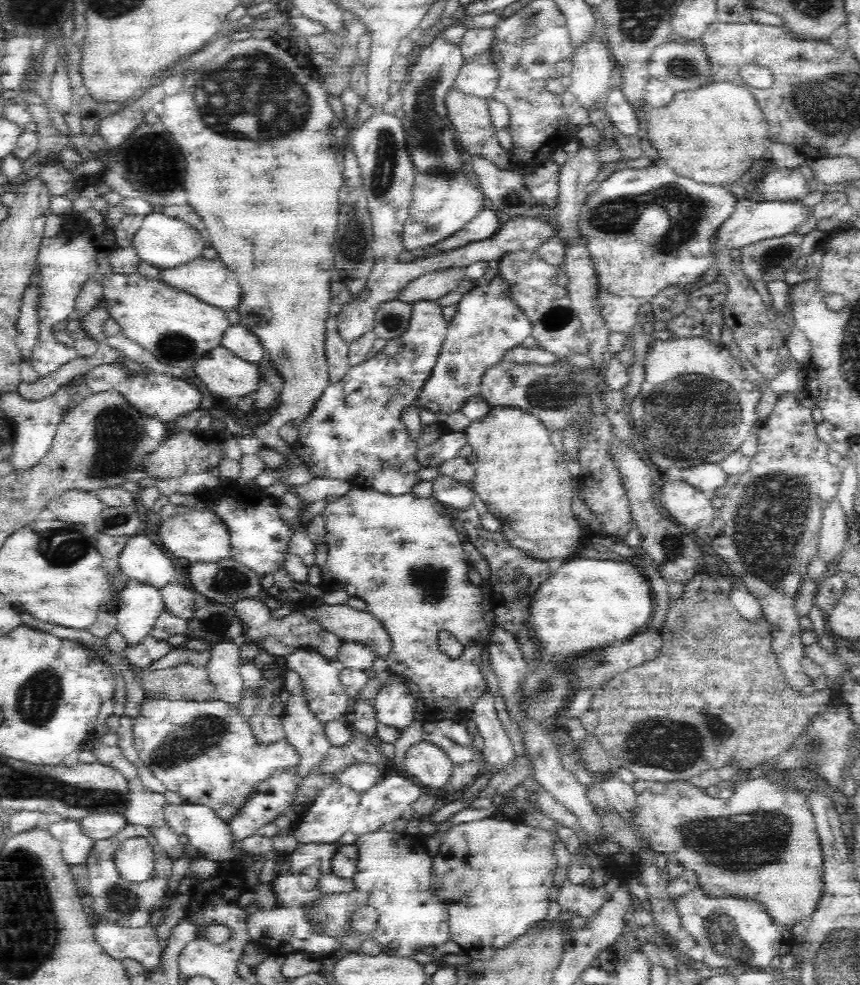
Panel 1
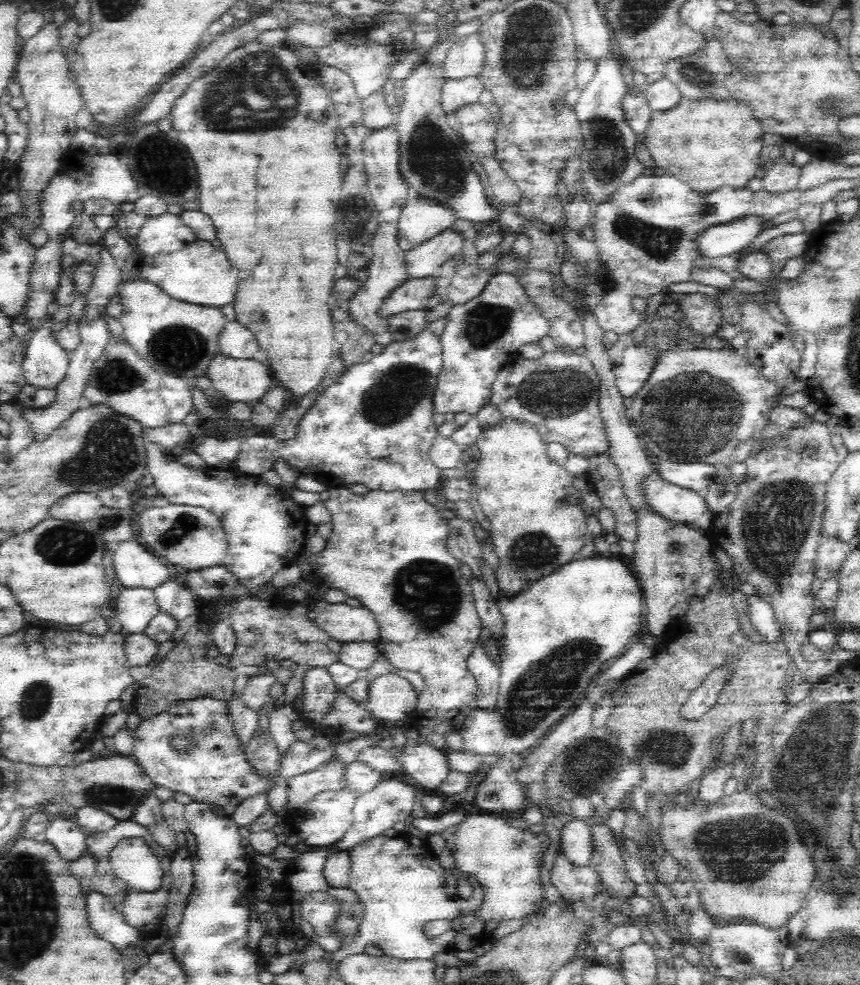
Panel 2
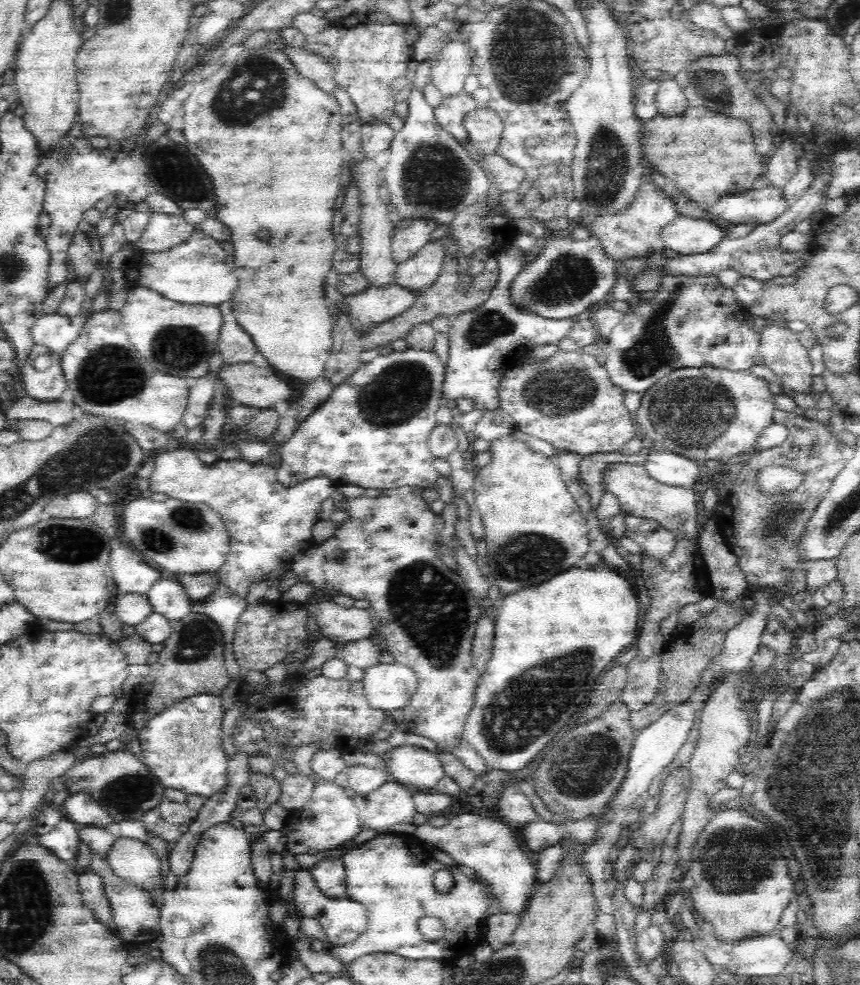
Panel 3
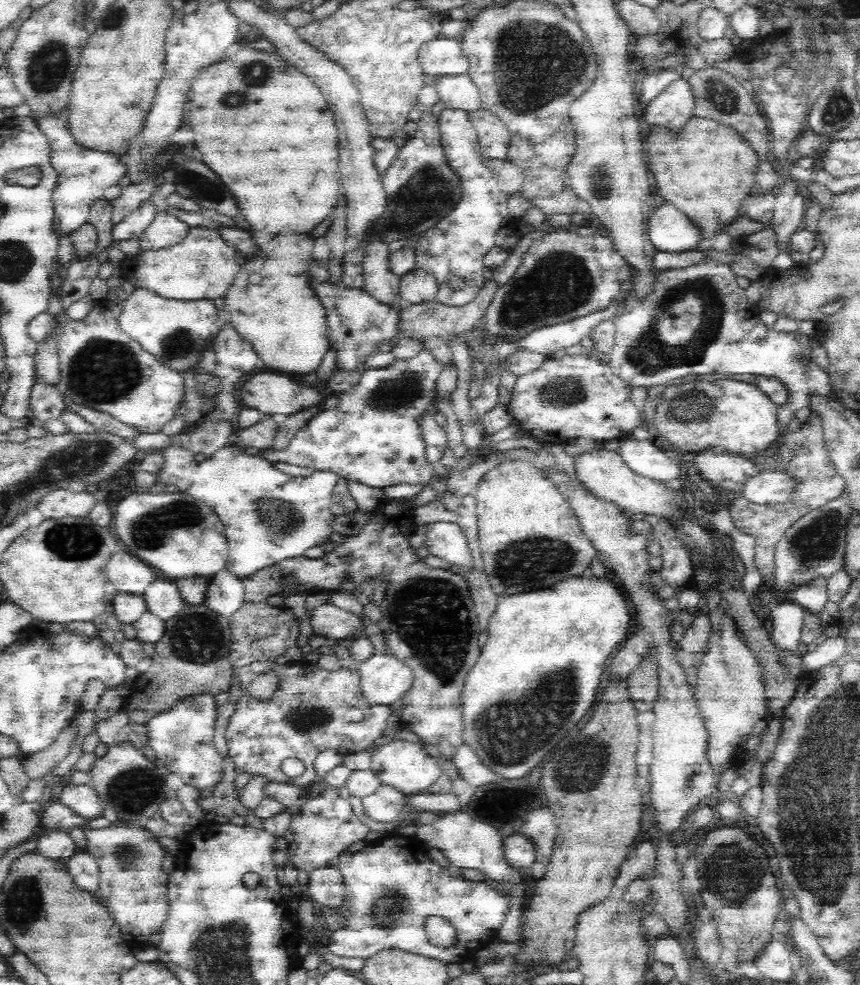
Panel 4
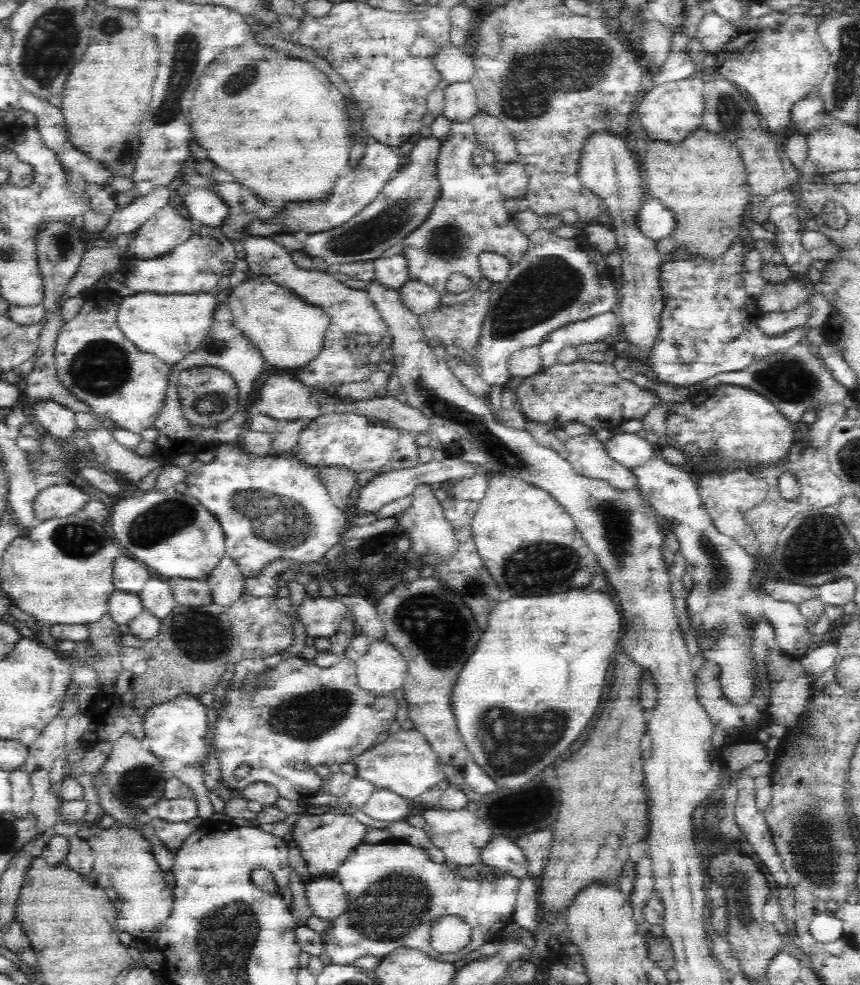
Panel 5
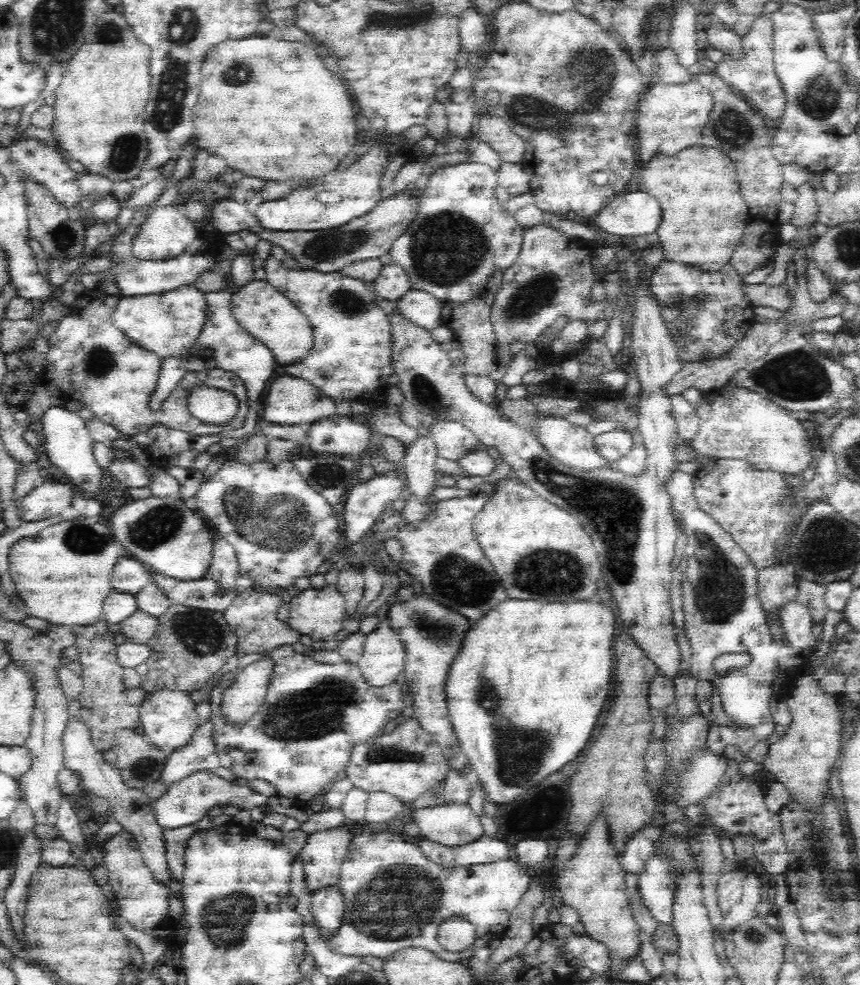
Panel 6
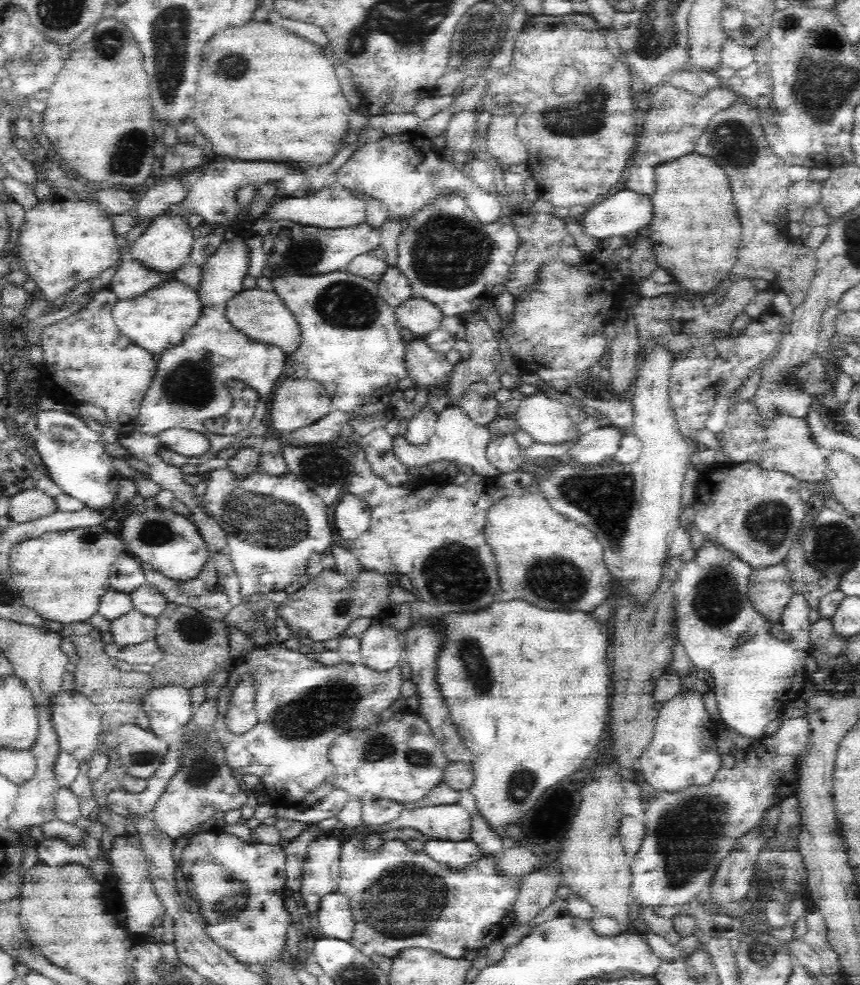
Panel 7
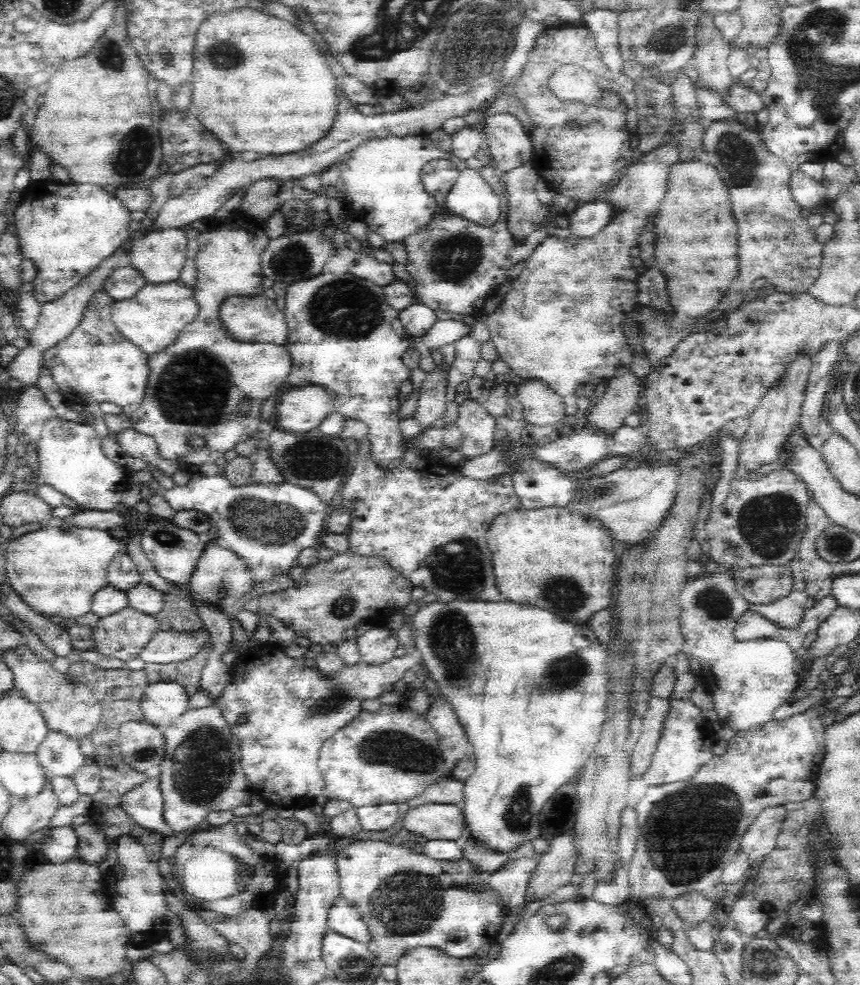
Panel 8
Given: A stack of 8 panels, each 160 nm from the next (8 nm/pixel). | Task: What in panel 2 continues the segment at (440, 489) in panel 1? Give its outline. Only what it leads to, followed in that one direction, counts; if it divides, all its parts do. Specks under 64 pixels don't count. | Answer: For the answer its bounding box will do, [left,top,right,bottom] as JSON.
[233,322,442,492]

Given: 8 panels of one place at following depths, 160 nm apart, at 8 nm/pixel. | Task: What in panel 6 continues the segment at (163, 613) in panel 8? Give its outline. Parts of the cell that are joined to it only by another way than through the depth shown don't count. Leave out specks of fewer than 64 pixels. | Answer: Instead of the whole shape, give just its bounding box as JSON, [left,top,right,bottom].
[139,604,237,695]

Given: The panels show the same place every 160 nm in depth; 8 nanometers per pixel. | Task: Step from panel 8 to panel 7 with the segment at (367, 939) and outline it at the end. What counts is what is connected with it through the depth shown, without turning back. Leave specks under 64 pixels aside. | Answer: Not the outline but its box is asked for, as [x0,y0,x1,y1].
[317,893,354,940]

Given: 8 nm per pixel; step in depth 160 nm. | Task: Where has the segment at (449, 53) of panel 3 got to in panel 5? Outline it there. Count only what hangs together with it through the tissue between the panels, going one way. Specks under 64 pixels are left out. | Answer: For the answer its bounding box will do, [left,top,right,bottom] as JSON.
[443,81,479,123]

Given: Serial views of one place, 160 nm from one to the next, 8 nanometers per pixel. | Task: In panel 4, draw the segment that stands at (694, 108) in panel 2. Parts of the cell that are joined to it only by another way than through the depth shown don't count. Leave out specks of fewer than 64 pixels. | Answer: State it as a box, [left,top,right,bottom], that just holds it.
[644,116,757,240]

